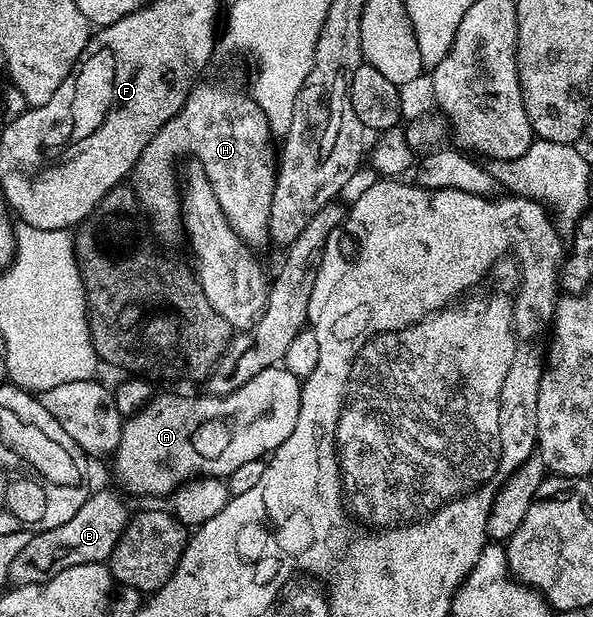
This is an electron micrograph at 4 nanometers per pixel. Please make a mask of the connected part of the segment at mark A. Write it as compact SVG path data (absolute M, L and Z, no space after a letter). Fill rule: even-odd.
M276 367L261 371L261 375L253 375L253 379L249 379L249 383L245 383L245 387L237 387L237 391L233 391L224 397L213 397L210 395L202 395L203 397L178 397L175 393L167 393L164 397L159 395L152 396L151 400L143 405L138 411L130 414L122 422L123 430L120 433L119 446L114 451L113 460L115 460L115 477L119 480L119 485L123 489L128 489L131 493L148 493L151 497L163 497L171 495L188 479L213 477L226 479L230 477L233 471L237 471L237 467L241 467L244 463L253 463L254 461L262 461L268 455L274 453L277 447L281 447L281 443L285 443L285 439L289 439L289 435L293 435L293 427L297 427L297 415L301 411L301 391L303 386L301 379L297 375L293 375L288 369Z

